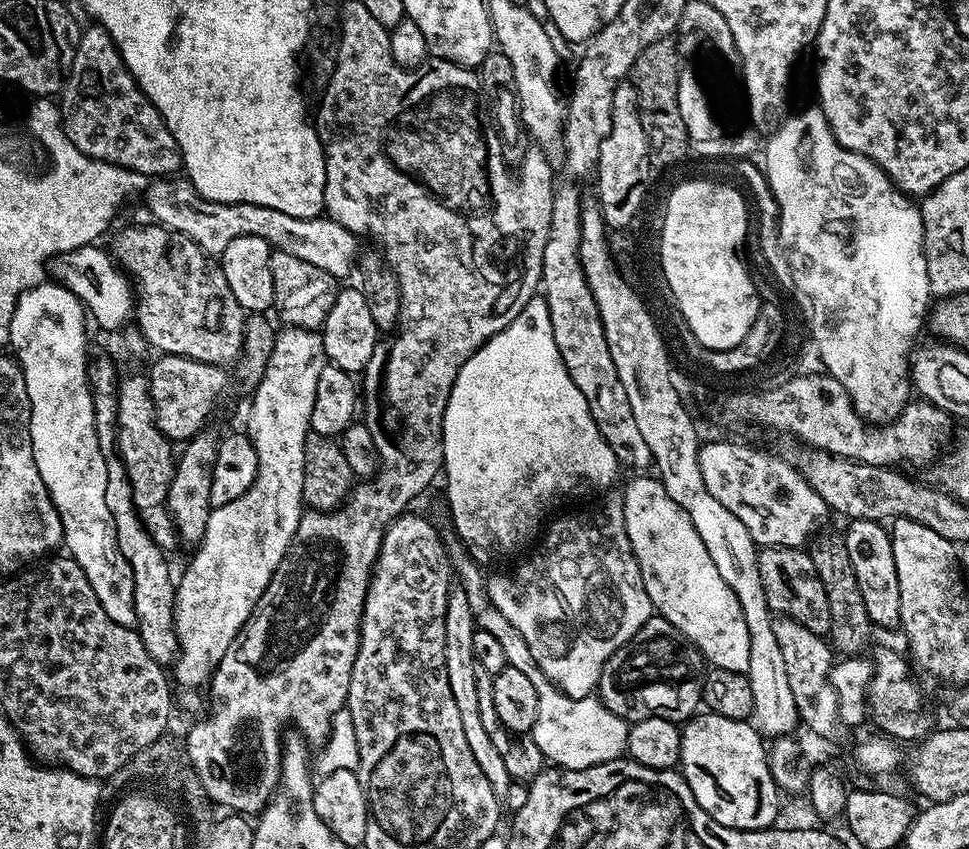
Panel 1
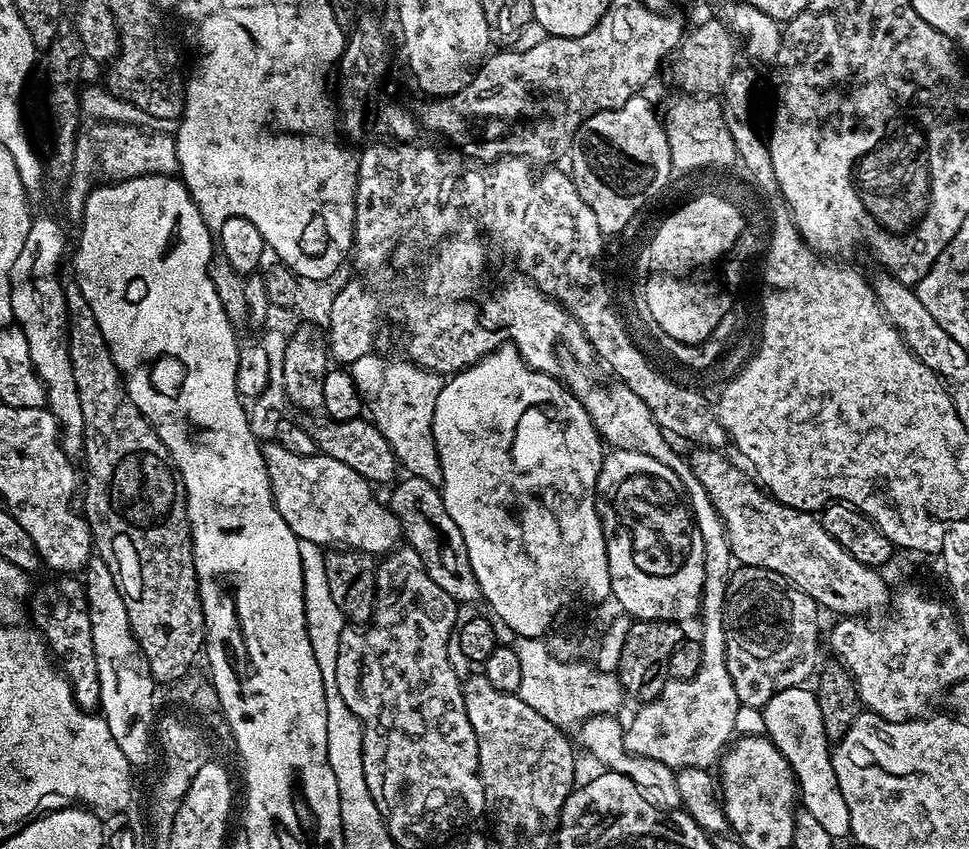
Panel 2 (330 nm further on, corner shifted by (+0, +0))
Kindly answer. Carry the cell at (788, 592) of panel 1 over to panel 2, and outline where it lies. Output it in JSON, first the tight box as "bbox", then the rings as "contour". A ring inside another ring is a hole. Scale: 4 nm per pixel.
{"bbox":[724,566,822,709],"contour":[[[743,566],[733,571],[726,586],[724,607],[726,666],[745,709],[763,709],[774,694],[801,687],[804,679],[817,671],[816,655],[820,652],[820,644],[822,648],[820,615],[816,600],[782,578],[782,574]]]}

